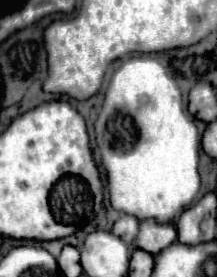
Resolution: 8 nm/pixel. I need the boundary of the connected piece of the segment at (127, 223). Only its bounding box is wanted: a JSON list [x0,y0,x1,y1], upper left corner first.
[112,214,140,246]

